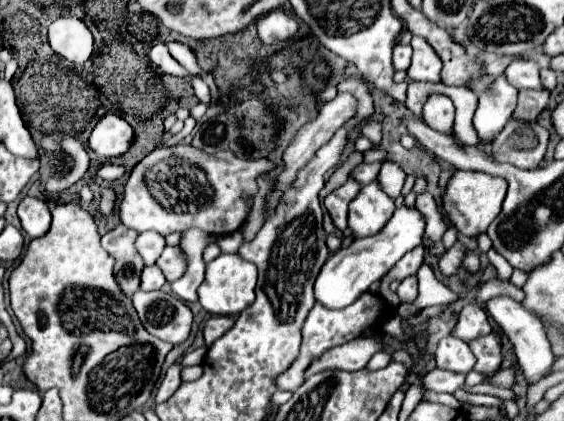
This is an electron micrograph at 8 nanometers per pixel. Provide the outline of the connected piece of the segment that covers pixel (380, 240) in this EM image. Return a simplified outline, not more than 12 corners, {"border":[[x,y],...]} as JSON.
{"border":[[399,206],[379,234],[353,240],[321,268],[315,300],[353,304],[421,246],[423,214]]}

